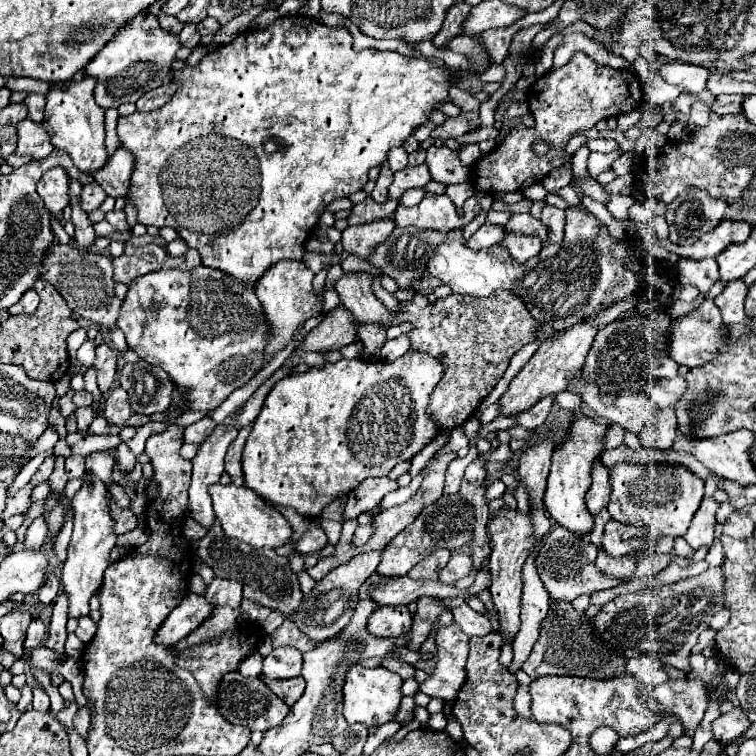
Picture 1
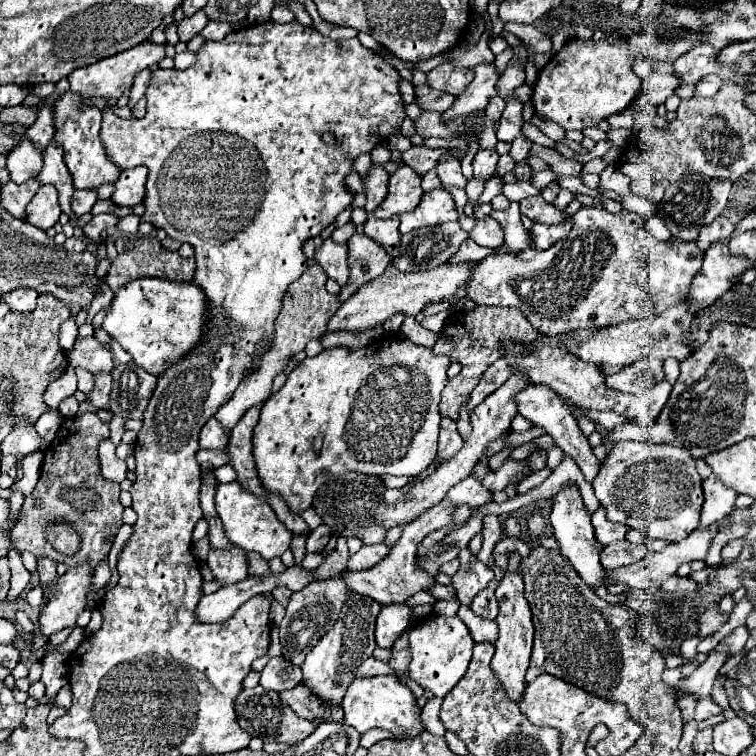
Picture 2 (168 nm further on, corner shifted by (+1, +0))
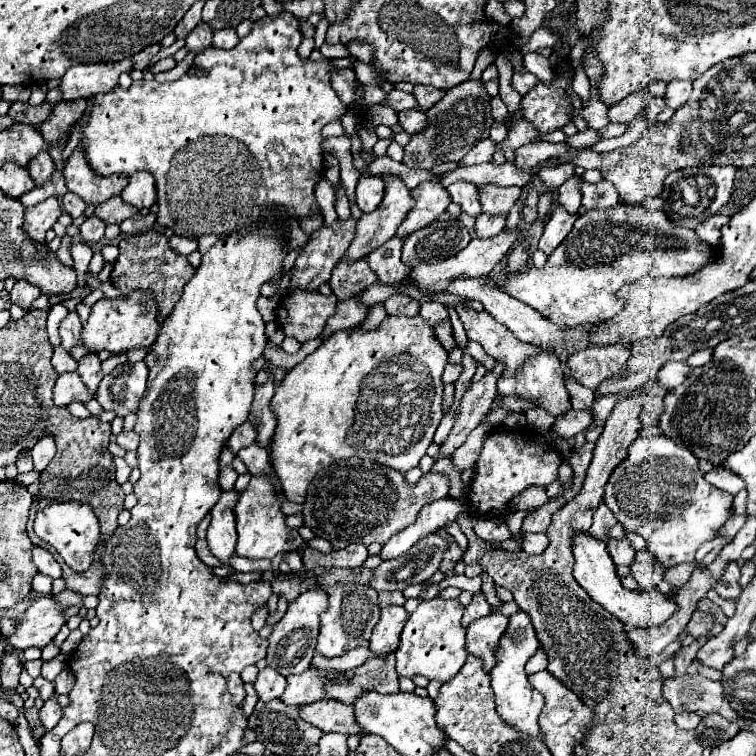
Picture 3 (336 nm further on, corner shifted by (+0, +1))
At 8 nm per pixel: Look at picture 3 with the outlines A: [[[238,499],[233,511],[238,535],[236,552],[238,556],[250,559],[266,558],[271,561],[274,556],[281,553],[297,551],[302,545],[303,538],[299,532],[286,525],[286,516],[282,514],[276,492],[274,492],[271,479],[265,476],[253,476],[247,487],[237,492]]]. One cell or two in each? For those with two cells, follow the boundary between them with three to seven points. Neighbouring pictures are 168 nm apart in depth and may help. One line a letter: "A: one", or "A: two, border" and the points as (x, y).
A: one

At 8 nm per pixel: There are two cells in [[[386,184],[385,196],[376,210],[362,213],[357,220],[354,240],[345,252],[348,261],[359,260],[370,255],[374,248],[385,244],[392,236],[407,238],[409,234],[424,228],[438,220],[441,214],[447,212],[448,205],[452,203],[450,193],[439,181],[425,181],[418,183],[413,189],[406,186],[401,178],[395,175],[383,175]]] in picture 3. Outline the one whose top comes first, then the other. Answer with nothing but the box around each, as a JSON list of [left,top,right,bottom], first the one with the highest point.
[[345,175,415,261],[395,181,452,239]]

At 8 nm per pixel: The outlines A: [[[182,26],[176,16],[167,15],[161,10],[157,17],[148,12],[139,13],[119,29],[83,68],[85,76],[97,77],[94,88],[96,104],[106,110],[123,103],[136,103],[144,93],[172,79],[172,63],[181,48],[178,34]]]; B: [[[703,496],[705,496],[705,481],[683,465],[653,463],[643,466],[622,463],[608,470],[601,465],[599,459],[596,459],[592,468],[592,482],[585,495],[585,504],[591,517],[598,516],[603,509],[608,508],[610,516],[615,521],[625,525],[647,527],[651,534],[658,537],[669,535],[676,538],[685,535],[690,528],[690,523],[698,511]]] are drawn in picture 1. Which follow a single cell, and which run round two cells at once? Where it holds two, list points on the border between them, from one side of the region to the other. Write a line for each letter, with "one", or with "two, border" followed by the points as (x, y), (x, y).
A: two, border (157, 17), (157, 22), (163, 28), (177, 34)
B: two, border (609, 470), (610, 496), (607, 507)

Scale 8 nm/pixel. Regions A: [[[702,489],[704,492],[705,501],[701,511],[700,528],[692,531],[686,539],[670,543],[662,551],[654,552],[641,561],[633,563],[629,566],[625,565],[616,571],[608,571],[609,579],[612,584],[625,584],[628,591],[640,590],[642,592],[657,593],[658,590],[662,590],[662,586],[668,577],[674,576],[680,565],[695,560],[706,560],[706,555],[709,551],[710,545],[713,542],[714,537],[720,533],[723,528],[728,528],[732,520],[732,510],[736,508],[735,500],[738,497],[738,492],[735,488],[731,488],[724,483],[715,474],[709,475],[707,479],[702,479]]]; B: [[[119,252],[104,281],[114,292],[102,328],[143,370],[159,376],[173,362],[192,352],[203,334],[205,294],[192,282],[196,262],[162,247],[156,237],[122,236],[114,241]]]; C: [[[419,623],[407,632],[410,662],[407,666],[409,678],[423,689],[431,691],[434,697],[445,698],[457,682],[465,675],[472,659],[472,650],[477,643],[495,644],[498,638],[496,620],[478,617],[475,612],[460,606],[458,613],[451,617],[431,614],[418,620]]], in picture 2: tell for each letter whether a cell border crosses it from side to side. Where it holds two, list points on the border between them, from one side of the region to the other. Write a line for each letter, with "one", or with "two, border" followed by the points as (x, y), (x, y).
A: two, border (730, 515), (726, 515), (710, 524), (700, 526)
B: two, border (191, 282), (167, 280), (158, 277), (141, 277), (130, 280), (114, 292)
C: two, border (456, 614), (468, 629), (475, 644)

